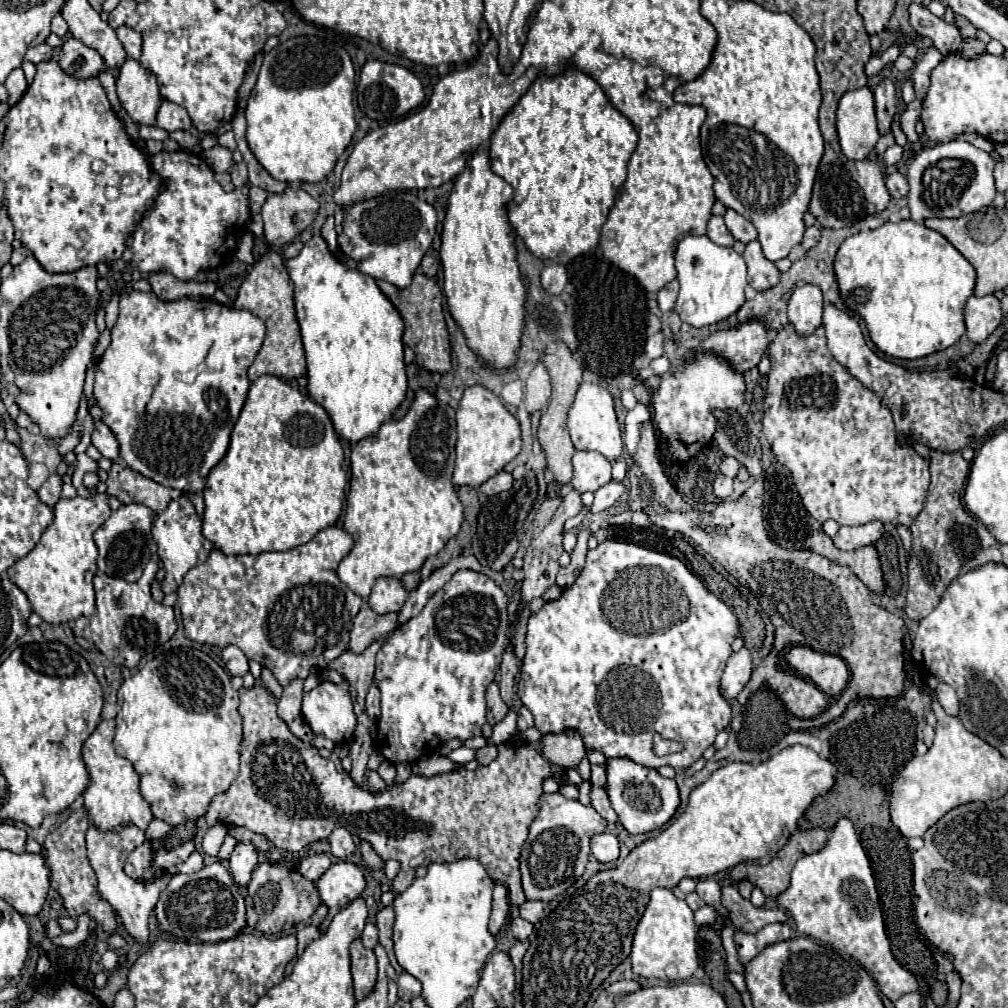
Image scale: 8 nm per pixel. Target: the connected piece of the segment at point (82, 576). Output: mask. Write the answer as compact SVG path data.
M95 494L91 498L61 498L53 514L55 520L43 532L39 544L7 572L11 582L27 594L33 612L45 622L63 624L79 616L95 614L93 576L97 572L97 546L93 542L93 532L111 516L111 508L107 504L107 494Z

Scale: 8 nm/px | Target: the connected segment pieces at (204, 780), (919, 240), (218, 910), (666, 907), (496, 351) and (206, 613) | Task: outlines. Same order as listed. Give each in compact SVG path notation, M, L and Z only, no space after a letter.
M171 648L167 652L163 652L161 656L149 660L137 674L129 676L127 680L123 680L121 688L119 688L119 714L117 714L117 730L115 730L115 750L119 756L131 760L131 764L135 766L139 778L141 778L141 794L143 798L151 804L153 816L159 820L165 820L171 826L179 826L181 822L189 820L189 818L201 818L207 812L207 806L211 802L211 798L219 792L225 792L229 788L229 784L235 780L237 772L239 772L239 754L241 754L241 716L237 712L239 706L239 694L231 688L231 676L213 660L209 658L205 652L201 650L183 650L183 648Z
M901 220L897 224L887 222L877 230L849 236L835 256L835 274L845 304L865 320L871 340L887 356L909 360L923 358L957 344L967 332L963 312L975 288L975 268L947 238L923 224L913 220Z
M221 862L203 866L195 874L175 874L155 906L159 930L179 940L221 942L233 938L245 926L245 904L233 876Z
M655 888L633 936L633 948L629 956L633 972L643 974L645 978L659 978L669 982L681 982L683 978L691 978L699 966L695 934L697 924L693 918L693 910L687 906L687 902L675 898L669 888Z
M485 148L473 152L465 162L463 172L453 180L453 190L447 198L447 212L445 212L439 250L439 260L444 274L443 293L447 296L449 310L457 320L457 324L461 326L469 348L475 350L487 364L493 364L495 368L505 368L515 362L517 358L515 352L519 348L523 316L525 316L523 304L527 290L517 266L513 228L507 220L509 206L513 204L513 194L515 190L491 170L489 152Z
M329 526L315 534L307 544L287 552L227 556L221 550L213 550L201 566L195 566L185 574L183 584L177 588L177 608L183 618L185 636L193 642L219 648L227 644L239 646L249 660L269 668L281 686L295 678L307 678L315 670L325 670L329 662L347 648L353 618L363 604L363 598L353 594L353 590L337 578L337 566L351 548L353 536L339 526Z

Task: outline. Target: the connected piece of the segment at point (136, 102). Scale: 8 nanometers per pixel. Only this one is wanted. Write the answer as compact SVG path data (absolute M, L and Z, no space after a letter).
M125 58L117 76L117 96L123 108L137 124L155 126L155 114L161 104L157 78L137 60Z

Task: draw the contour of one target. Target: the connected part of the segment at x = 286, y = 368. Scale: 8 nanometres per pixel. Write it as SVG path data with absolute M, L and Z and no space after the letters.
M269 250L261 260L257 260L245 282L239 288L237 300L233 304L235 308L245 308L259 316L267 324L267 336L265 342L255 358L255 362L249 368L249 380L257 380L263 374L273 374L279 378L301 378L305 376L305 352L301 344L301 334L299 334L299 324L295 320L295 304L293 304L293 282L285 270L283 258L275 252Z

